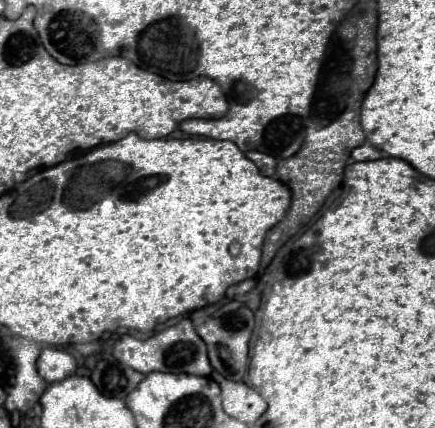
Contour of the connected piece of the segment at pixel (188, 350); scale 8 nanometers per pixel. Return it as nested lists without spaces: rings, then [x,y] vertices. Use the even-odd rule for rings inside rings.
[[[189,318],[179,320],[177,324],[165,328],[163,332],[139,340],[133,336],[121,336],[115,342],[113,356],[121,362],[127,364],[129,368],[141,372],[141,374],[151,374],[151,372],[187,372],[195,376],[209,376],[213,372],[209,360],[207,360],[207,348],[203,340],[197,336],[193,324]]]

